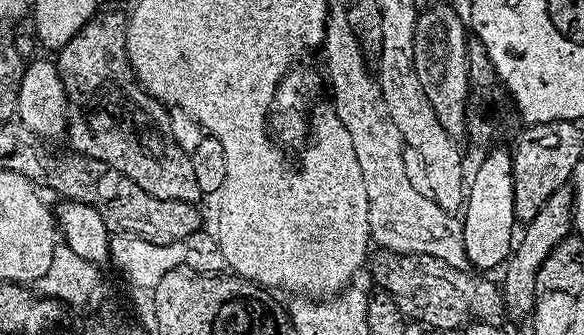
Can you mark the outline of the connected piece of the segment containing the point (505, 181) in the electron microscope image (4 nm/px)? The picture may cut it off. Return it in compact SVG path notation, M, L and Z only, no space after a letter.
M494 147L481 160L477 169L472 169L471 179L467 184L467 195L463 205L464 228L462 230L463 246L466 250L468 263L474 268L493 268L504 265L511 255L511 249L515 244L515 232L513 236L513 157L508 147Z

